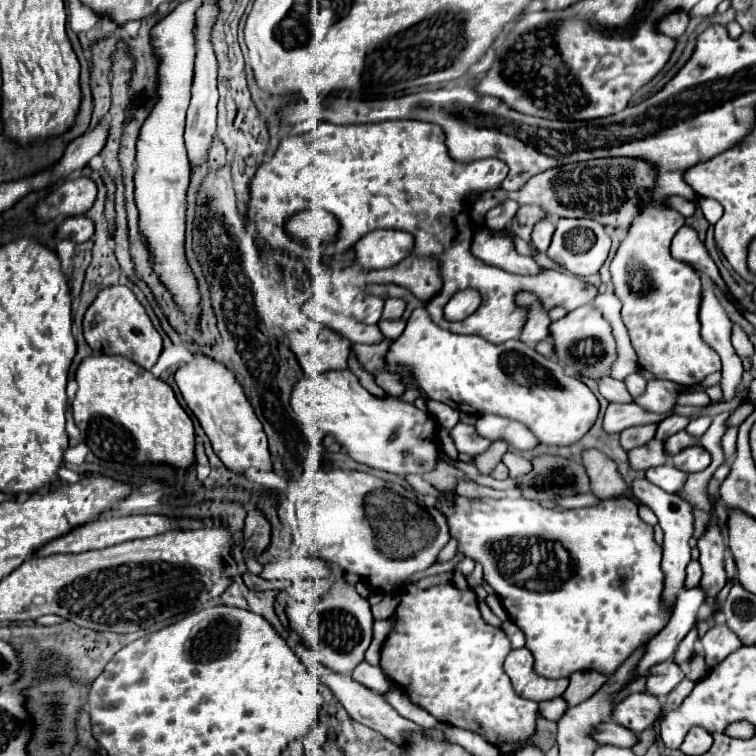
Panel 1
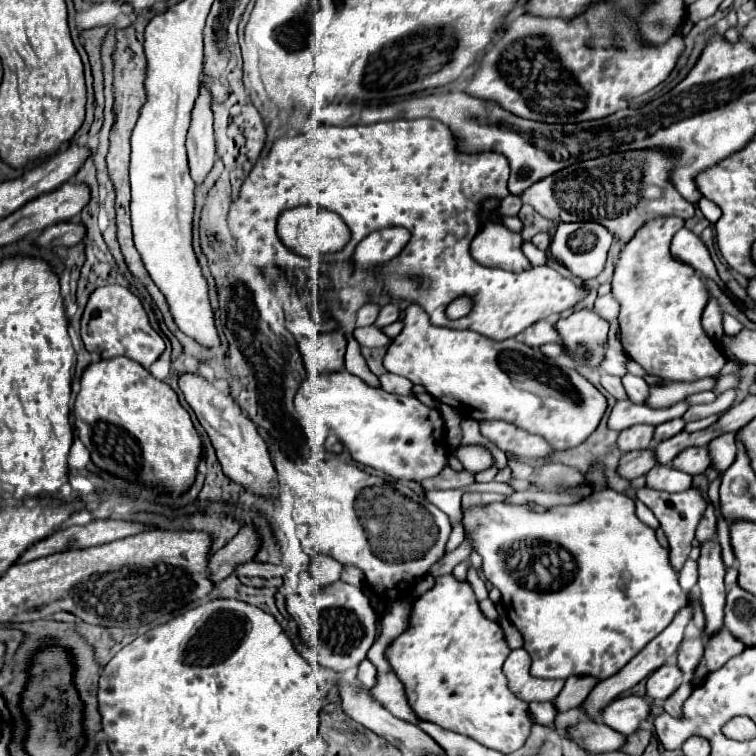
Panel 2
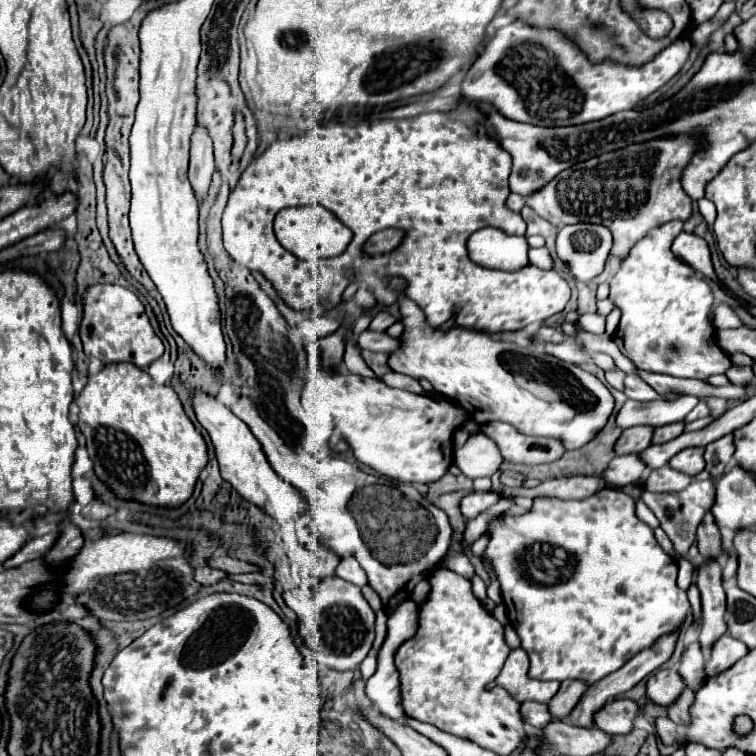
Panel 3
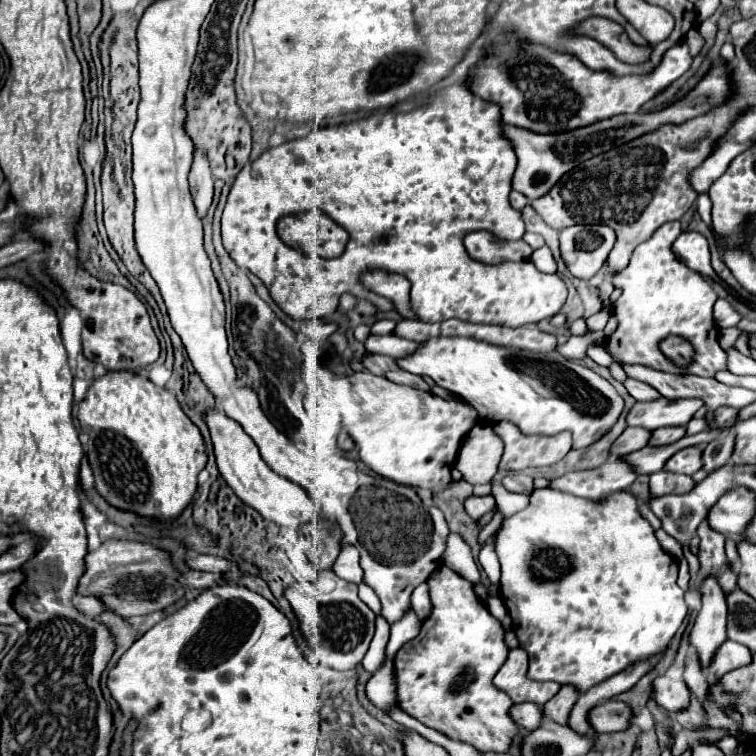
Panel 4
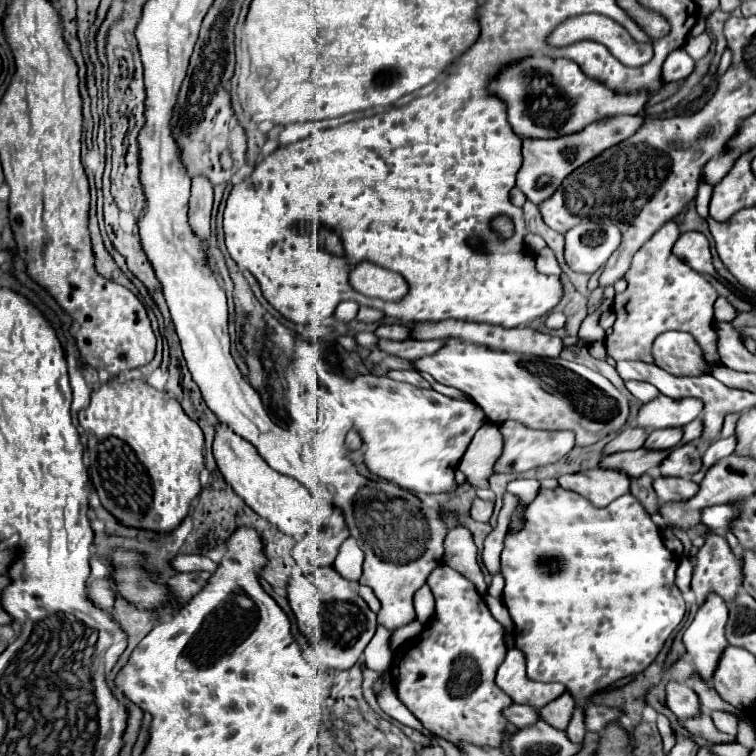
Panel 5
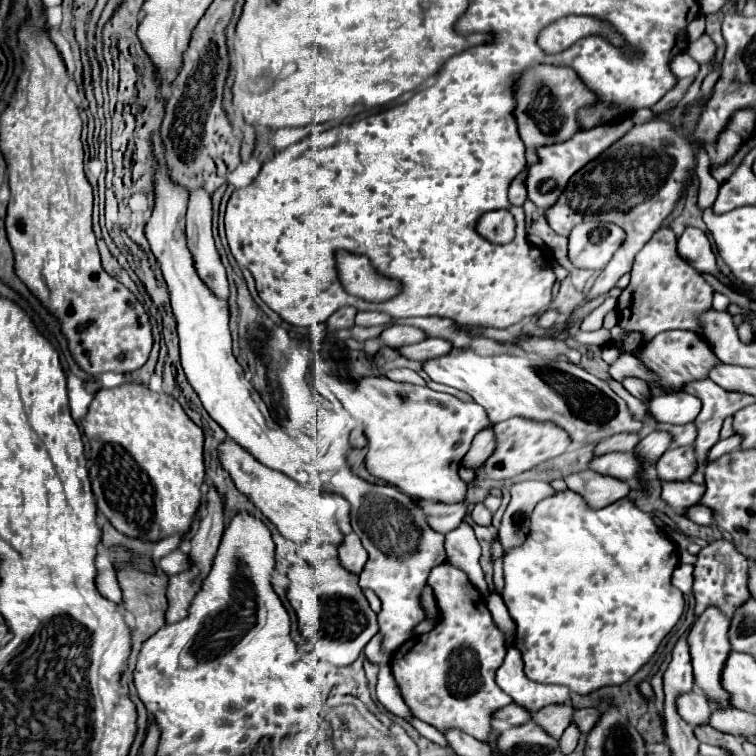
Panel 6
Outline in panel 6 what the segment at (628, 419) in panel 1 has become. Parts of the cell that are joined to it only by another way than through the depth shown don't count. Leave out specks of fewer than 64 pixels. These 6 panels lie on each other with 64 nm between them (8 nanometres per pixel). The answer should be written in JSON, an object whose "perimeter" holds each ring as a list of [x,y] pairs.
{"perimeter":[[[672,392],[664,396],[656,396],[648,404],[650,414],[658,422],[668,422],[668,424],[688,424],[700,414],[700,400],[692,394]]]}

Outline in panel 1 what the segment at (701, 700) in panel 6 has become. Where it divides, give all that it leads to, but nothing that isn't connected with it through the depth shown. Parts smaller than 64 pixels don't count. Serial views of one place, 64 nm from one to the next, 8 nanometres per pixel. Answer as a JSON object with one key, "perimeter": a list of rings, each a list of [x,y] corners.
{"perimeter":[[[666,660],[666,662],[660,662],[650,668],[646,688],[648,688],[648,694],[662,698],[662,696],[670,694],[682,680],[684,680],[682,668],[676,662]]]}

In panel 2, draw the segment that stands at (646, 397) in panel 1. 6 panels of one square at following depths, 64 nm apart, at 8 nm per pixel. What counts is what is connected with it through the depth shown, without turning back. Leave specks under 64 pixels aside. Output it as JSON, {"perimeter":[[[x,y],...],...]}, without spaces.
{"perimeter":[[[714,376],[702,378],[702,380],[692,382],[692,384],[662,382],[660,386],[652,388],[652,394],[646,402],[652,404],[652,406],[672,406],[672,404],[684,400],[690,394],[696,394],[696,392],[702,392],[702,390],[714,390],[716,382],[718,382],[718,378],[714,378]]]}

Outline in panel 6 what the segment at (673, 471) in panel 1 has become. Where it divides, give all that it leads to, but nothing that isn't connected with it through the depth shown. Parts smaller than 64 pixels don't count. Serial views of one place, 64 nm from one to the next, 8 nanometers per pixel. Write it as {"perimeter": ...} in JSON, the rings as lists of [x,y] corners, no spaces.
{"perimeter":[[[684,480],[684,482],[662,482],[662,498],[674,510],[700,504],[702,496],[704,496],[704,486],[698,486],[698,484],[690,482],[690,480]]]}

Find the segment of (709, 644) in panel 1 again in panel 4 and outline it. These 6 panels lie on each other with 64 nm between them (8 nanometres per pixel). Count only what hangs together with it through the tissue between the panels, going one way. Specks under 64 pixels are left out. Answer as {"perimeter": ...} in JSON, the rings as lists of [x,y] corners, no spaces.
{"perimeter":[[[726,640],[720,650],[716,652],[712,664],[706,668],[706,678],[710,684],[714,682],[720,682],[720,678],[740,666],[748,666],[752,662],[752,652],[738,644],[738,642],[732,642],[732,640]]]}

